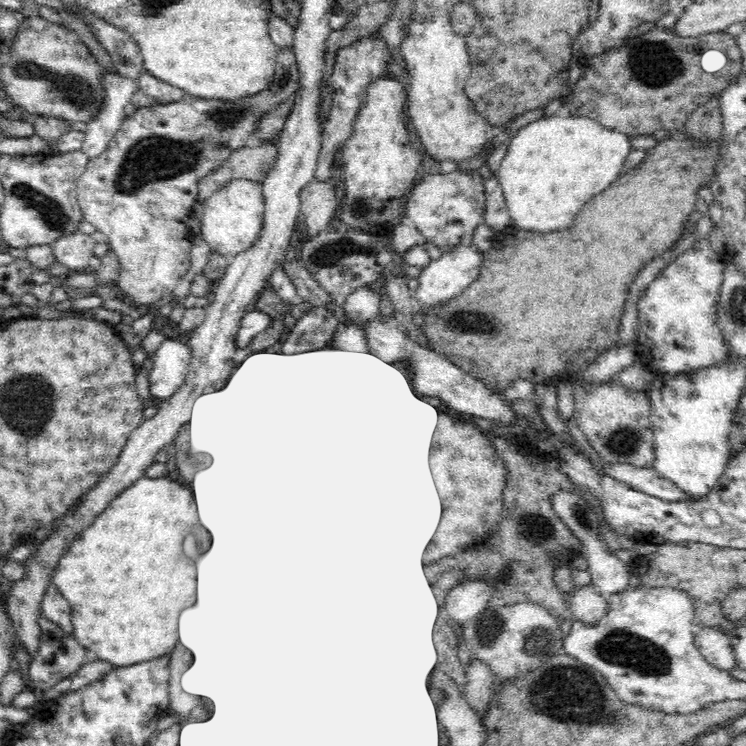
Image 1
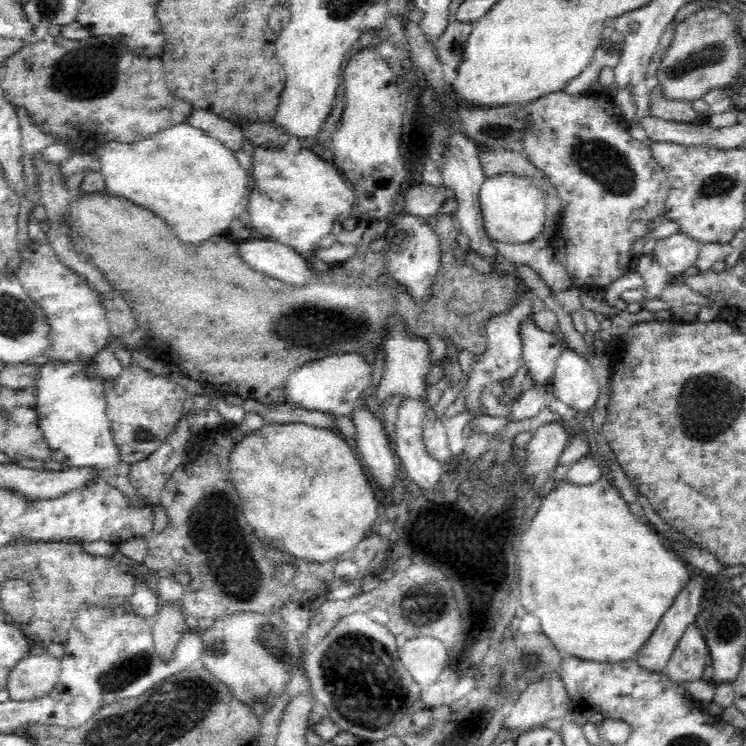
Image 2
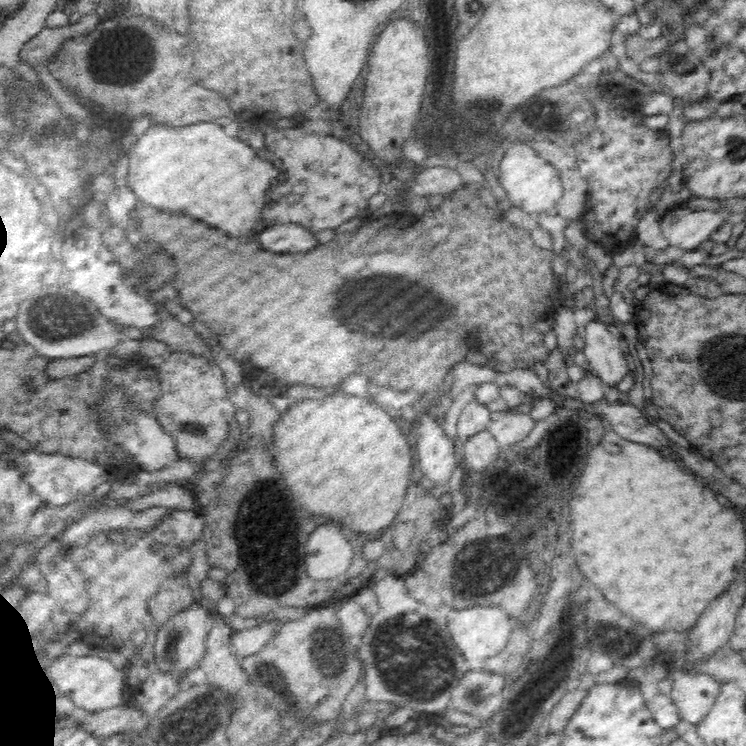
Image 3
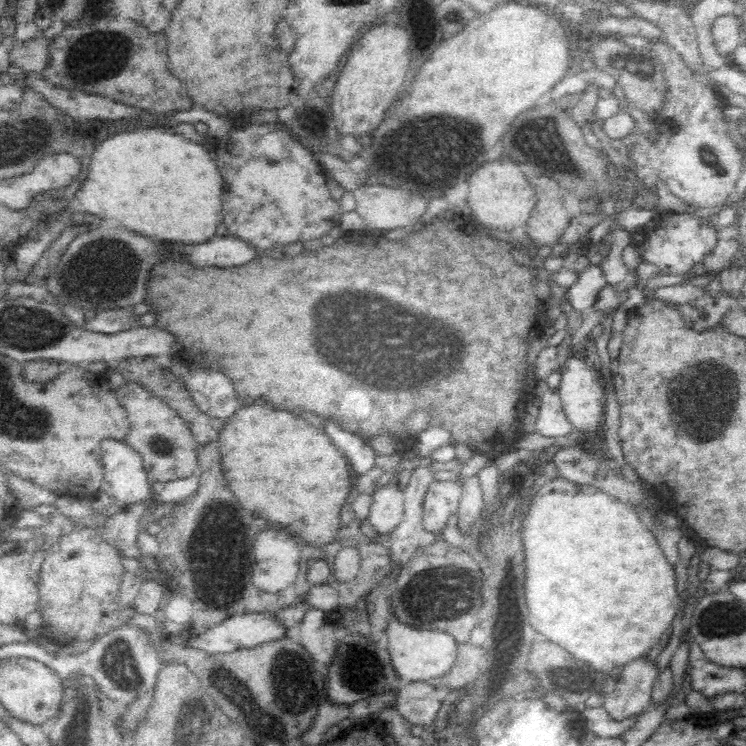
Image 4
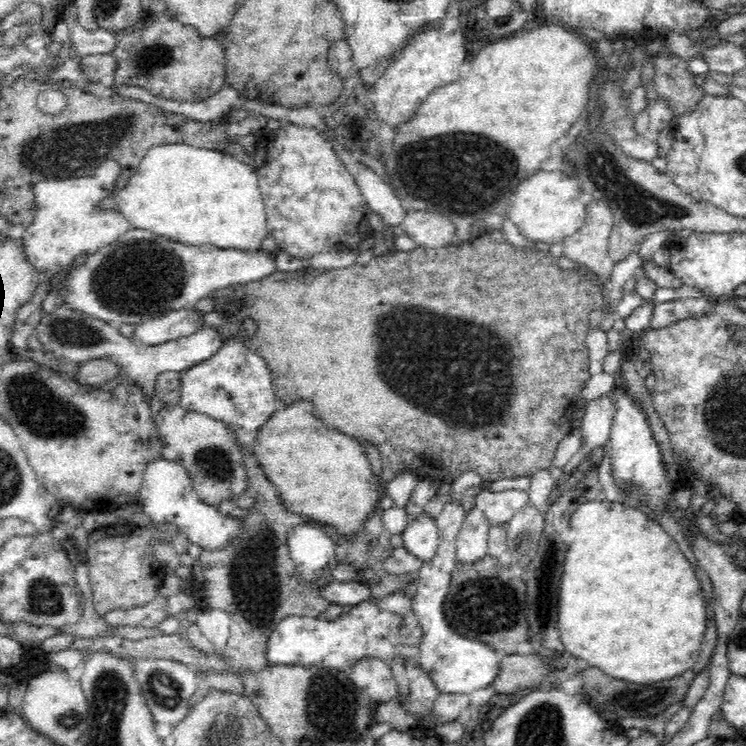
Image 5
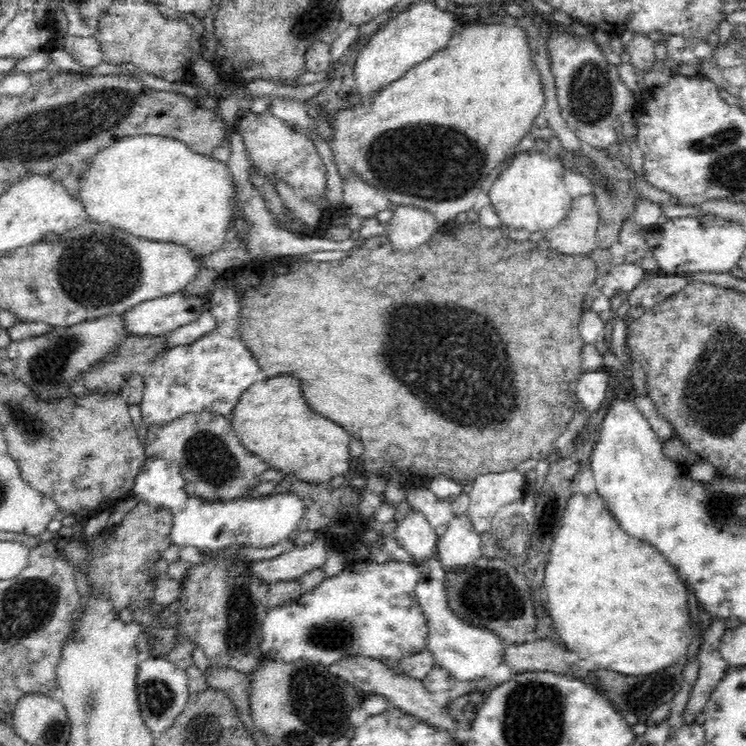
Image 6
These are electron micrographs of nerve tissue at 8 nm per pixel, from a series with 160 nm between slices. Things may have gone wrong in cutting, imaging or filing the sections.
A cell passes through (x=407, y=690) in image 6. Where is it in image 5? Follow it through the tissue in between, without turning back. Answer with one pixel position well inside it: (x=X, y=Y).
(x=371, y=674)

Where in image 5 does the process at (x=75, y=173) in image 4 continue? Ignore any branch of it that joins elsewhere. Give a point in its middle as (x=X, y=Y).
(x=69, y=222)

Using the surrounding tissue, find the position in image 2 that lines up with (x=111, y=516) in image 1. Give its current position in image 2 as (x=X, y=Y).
(x=624, y=515)

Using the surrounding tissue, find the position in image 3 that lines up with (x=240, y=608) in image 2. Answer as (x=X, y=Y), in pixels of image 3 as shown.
(x=284, y=601)

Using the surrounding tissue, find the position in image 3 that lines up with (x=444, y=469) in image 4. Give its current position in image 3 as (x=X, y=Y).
(x=492, y=430)

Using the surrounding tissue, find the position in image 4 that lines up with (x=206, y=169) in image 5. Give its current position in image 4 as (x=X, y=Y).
(x=161, y=161)

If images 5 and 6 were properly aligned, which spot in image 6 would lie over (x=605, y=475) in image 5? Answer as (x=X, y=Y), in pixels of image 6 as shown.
(x=593, y=461)

